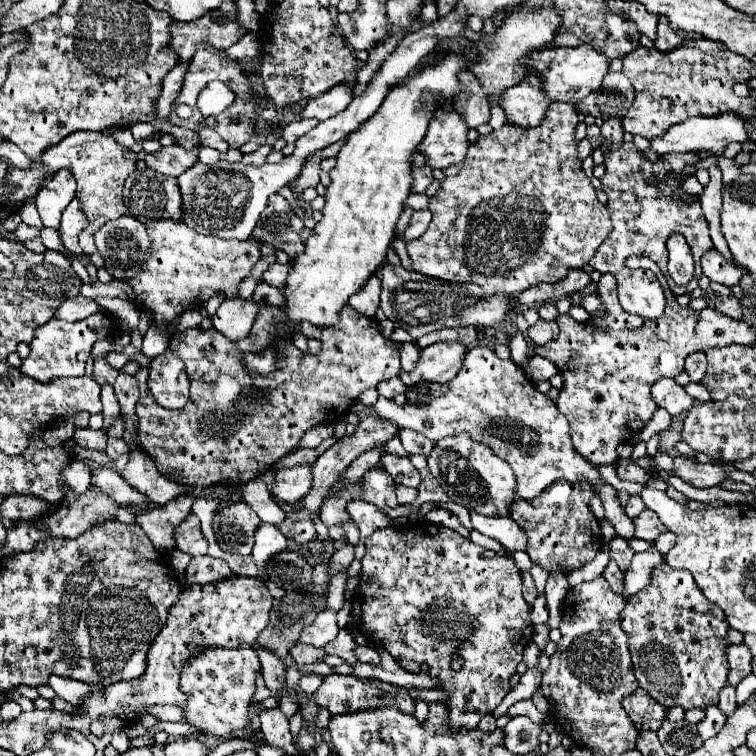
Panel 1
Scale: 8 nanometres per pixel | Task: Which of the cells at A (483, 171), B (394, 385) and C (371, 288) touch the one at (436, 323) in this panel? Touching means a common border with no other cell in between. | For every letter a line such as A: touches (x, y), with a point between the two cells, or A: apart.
A: touches (462, 282)
B: apart
C: touches (380, 288)

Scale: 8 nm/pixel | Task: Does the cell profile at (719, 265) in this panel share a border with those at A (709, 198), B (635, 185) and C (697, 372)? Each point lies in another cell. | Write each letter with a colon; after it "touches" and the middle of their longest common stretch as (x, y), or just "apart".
A: touches (723, 256)
B: touches (702, 256)
C: apart

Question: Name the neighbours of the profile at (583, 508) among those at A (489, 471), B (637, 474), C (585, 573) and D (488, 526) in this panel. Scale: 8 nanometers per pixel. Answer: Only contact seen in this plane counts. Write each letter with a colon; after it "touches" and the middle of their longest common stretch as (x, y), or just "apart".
A: touches (509, 506)
B: apart
C: touches (588, 562)
D: touches (520, 529)

